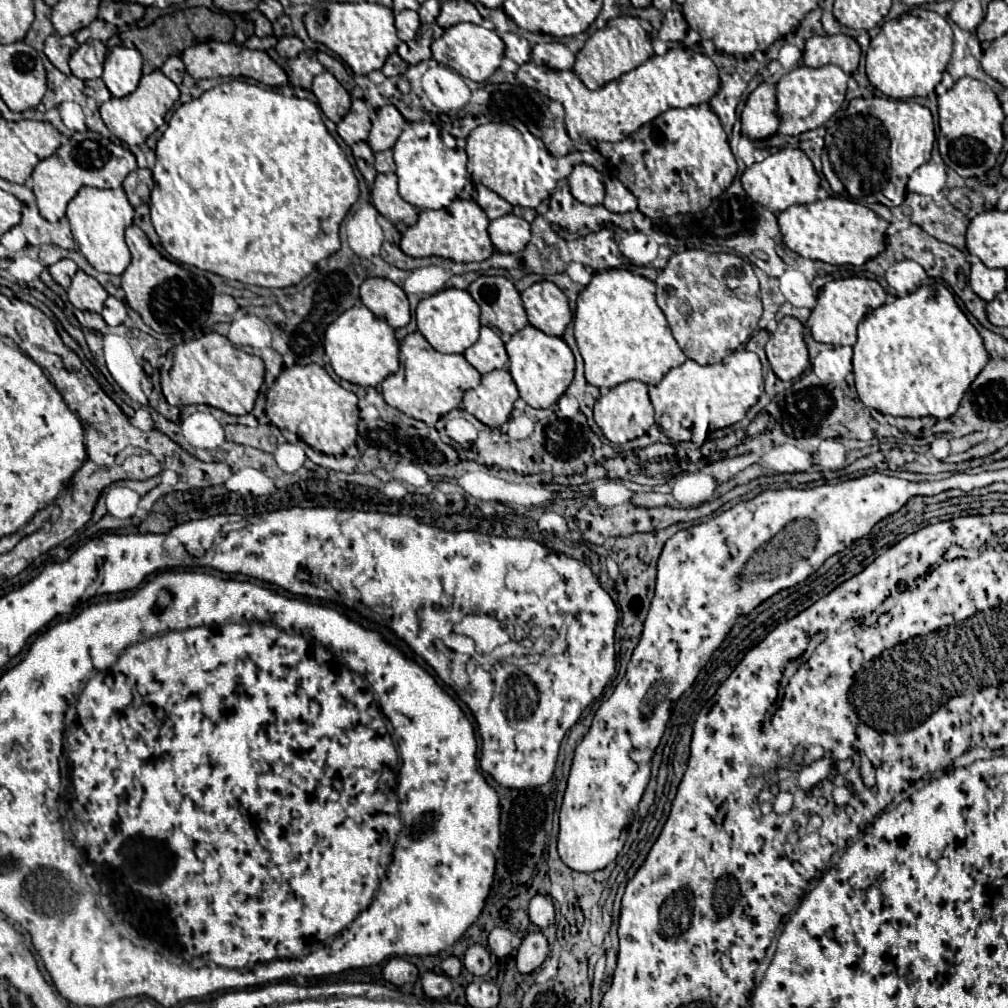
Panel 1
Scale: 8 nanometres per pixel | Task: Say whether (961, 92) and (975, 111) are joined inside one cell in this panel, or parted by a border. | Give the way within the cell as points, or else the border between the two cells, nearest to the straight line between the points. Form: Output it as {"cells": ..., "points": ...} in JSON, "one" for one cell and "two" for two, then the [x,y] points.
{"cells":"one","points":[[965,102]]}

